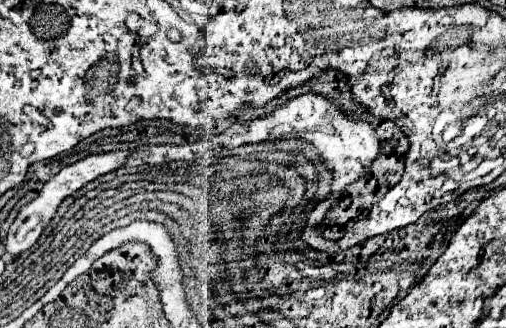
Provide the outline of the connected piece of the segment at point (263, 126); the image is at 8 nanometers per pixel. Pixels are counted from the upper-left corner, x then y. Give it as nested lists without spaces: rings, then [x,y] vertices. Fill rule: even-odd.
[[[304,93],[288,101],[284,107],[278,107],[272,115],[254,121],[236,121],[228,127],[224,137],[226,137],[224,147],[240,147],[244,143],[264,143],[264,141],[280,141],[280,139],[302,139],[310,143],[320,153],[326,169],[332,171],[332,191],[328,201],[330,209],[338,203],[342,189],[354,183],[358,177],[362,177],[366,167],[380,153],[378,137],[372,125],[346,117],[330,99],[316,93]]]

